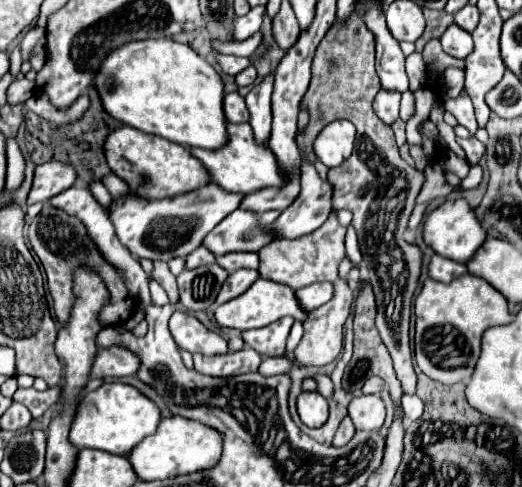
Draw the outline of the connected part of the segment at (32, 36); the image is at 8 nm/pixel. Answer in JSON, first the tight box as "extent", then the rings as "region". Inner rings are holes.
{"extent":[21,27,45,62],"region":[[[36,27],[28,31],[21,41],[21,53],[23,62],[29,60],[30,52],[36,45],[37,41],[45,37],[45,28]],[[44,32],[44,33],[43,33]]]}

